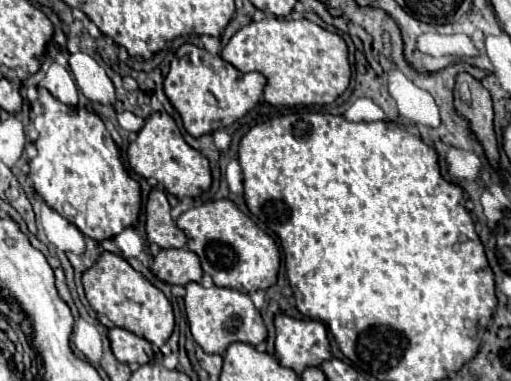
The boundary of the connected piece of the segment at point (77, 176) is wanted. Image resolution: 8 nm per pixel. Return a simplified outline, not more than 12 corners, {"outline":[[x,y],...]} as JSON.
{"outline":[[37,88],[35,192],[101,242],[139,184],[103,120]]}

